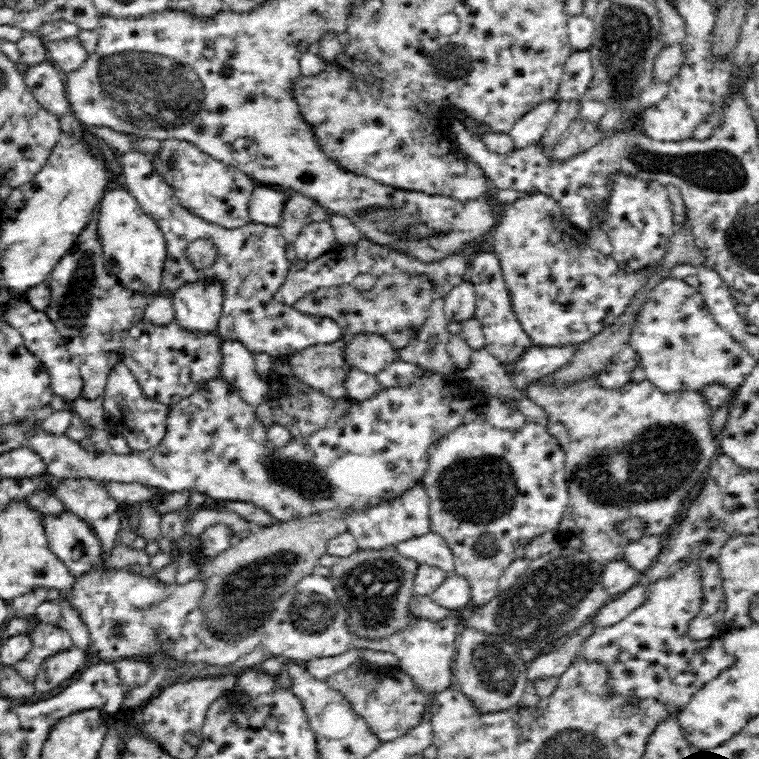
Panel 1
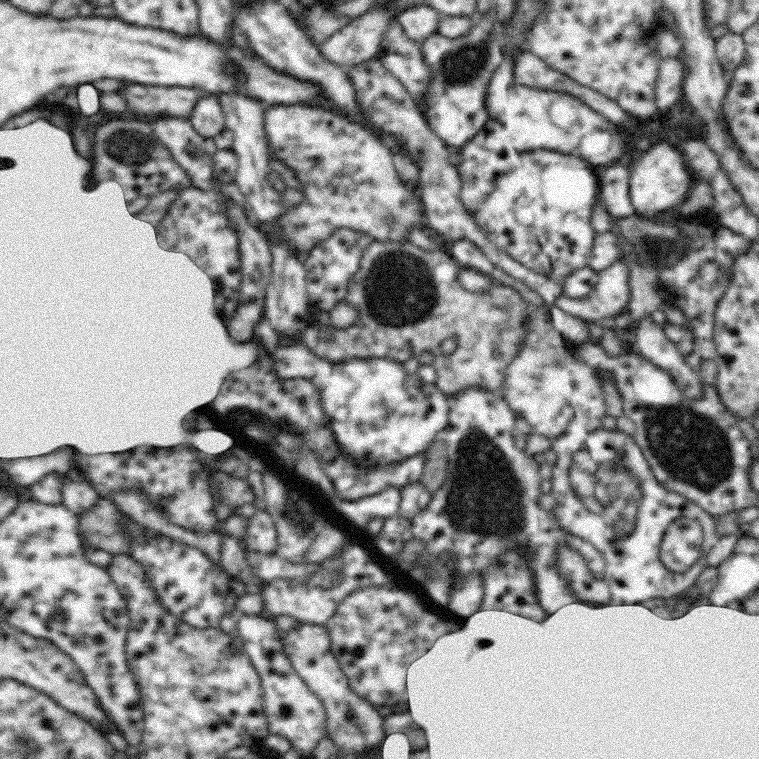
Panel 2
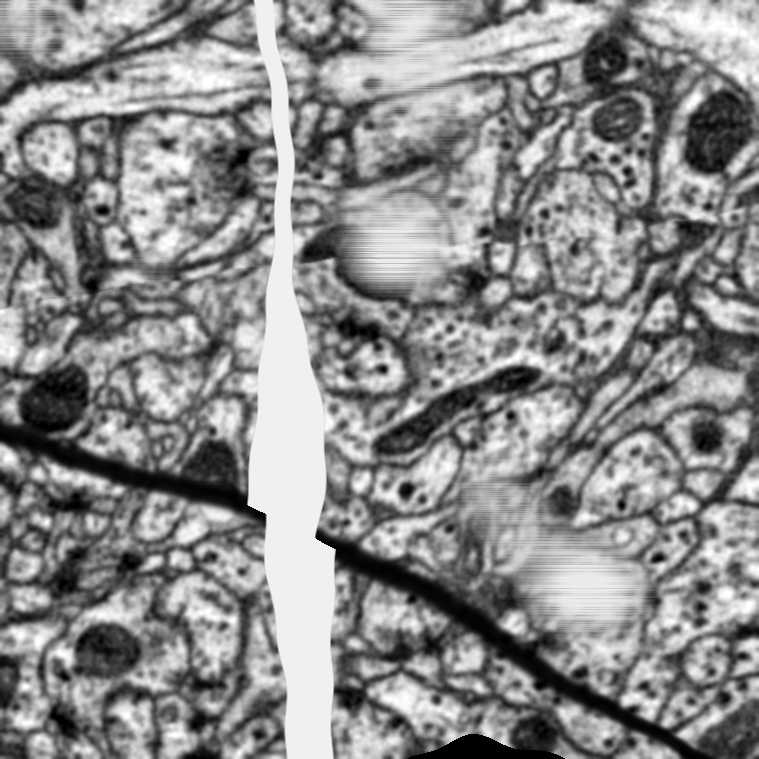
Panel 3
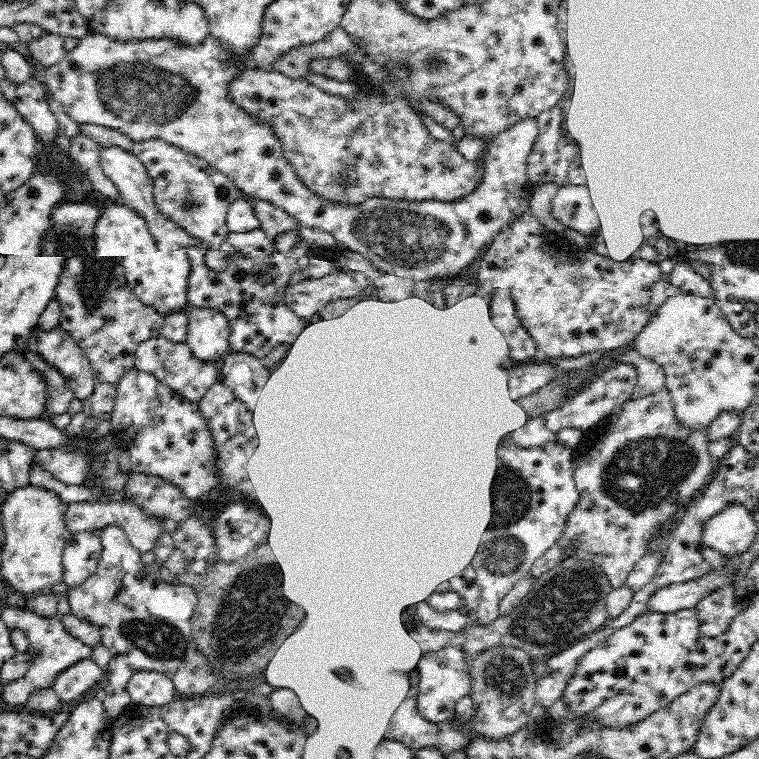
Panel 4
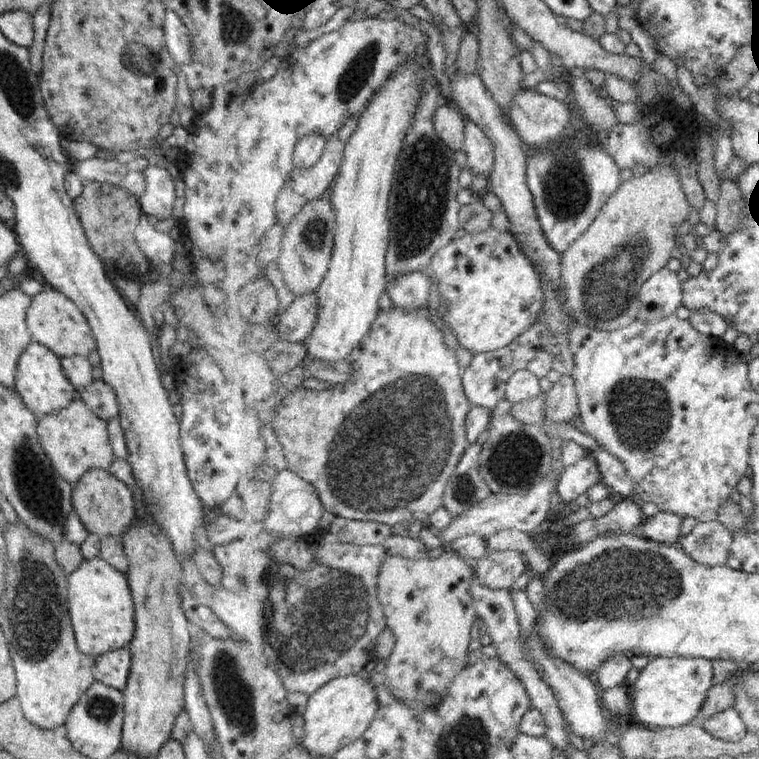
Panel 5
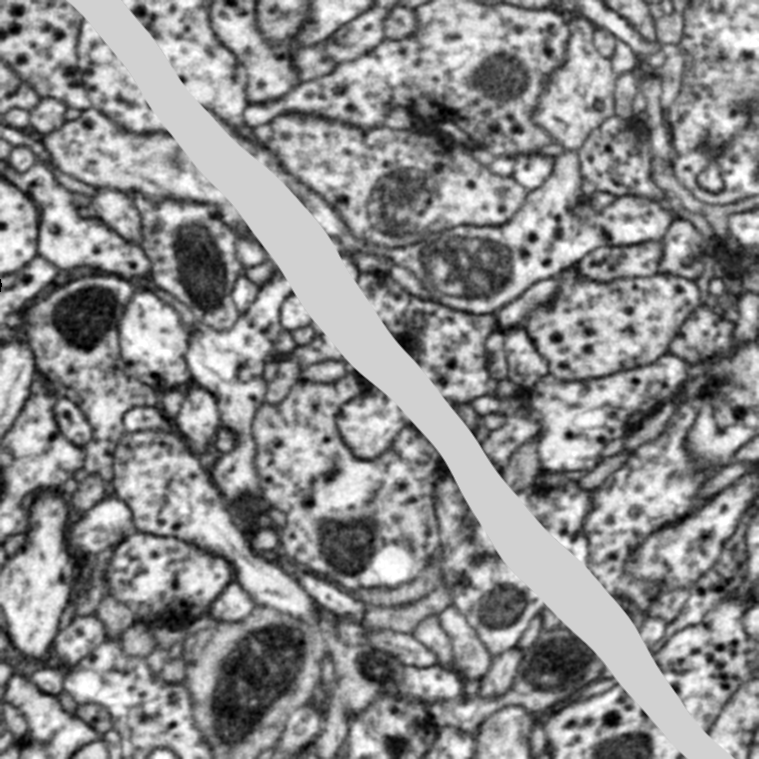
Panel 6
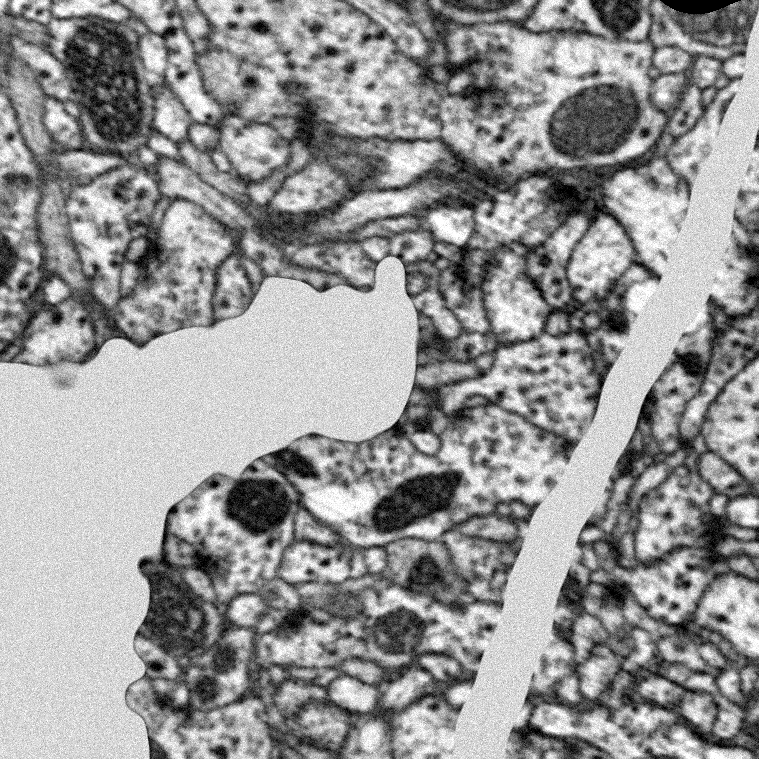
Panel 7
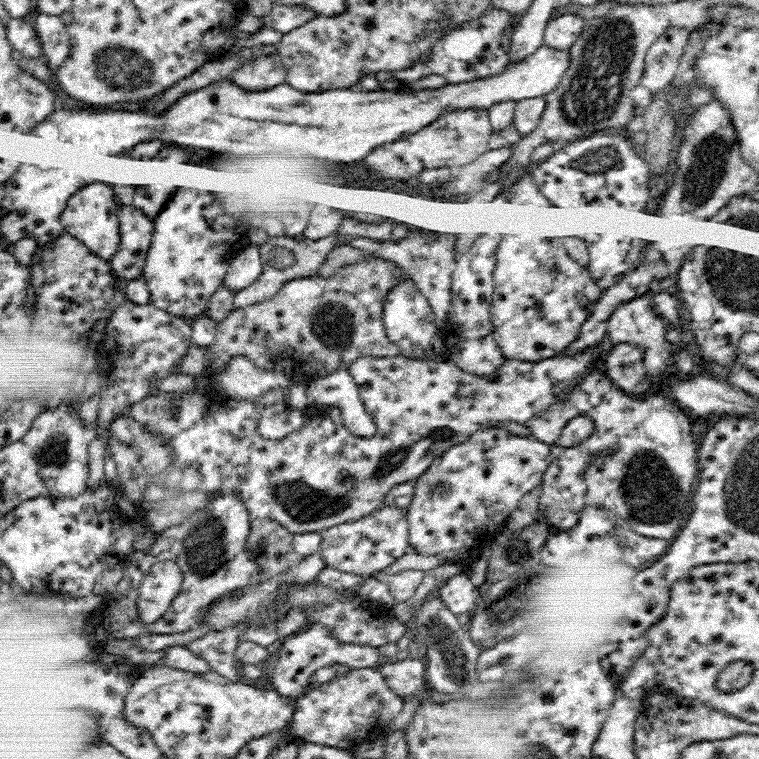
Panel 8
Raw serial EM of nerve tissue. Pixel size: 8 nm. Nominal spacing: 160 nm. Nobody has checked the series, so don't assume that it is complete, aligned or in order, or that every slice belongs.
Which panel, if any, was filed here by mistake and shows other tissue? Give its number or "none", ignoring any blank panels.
5

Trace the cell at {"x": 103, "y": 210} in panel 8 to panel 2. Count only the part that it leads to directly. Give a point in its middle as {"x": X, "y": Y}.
{"x": 657, "y": 184}

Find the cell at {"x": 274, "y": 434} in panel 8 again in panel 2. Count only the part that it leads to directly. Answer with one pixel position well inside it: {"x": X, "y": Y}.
{"x": 377, "y": 413}

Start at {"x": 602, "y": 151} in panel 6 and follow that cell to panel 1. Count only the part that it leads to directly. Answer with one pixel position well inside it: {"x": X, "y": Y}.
{"x": 753, "y": 237}

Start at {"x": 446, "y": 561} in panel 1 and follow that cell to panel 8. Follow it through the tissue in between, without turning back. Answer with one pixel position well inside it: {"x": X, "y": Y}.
{"x": 366, "y": 547}

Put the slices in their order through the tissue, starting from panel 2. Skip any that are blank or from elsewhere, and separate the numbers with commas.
2, 3, 8, 7, 1, 4, 6

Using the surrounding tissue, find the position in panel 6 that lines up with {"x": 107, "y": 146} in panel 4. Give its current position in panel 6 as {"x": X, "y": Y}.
{"x": 117, "y": 212}

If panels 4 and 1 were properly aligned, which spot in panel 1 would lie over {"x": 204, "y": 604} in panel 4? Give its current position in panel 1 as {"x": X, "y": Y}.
{"x": 190, "y": 603}

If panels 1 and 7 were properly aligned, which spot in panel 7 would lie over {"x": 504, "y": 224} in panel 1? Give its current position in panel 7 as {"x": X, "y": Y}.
{"x": 226, "y": 246}

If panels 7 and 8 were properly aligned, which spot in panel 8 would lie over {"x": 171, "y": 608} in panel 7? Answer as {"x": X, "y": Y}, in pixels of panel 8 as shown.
{"x": 511, "y": 605}

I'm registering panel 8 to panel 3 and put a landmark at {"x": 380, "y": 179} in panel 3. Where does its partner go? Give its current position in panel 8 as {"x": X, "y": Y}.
{"x": 363, "y": 232}

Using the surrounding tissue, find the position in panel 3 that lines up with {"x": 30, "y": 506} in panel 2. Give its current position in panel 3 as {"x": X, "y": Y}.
{"x": 740, "y": 494}

